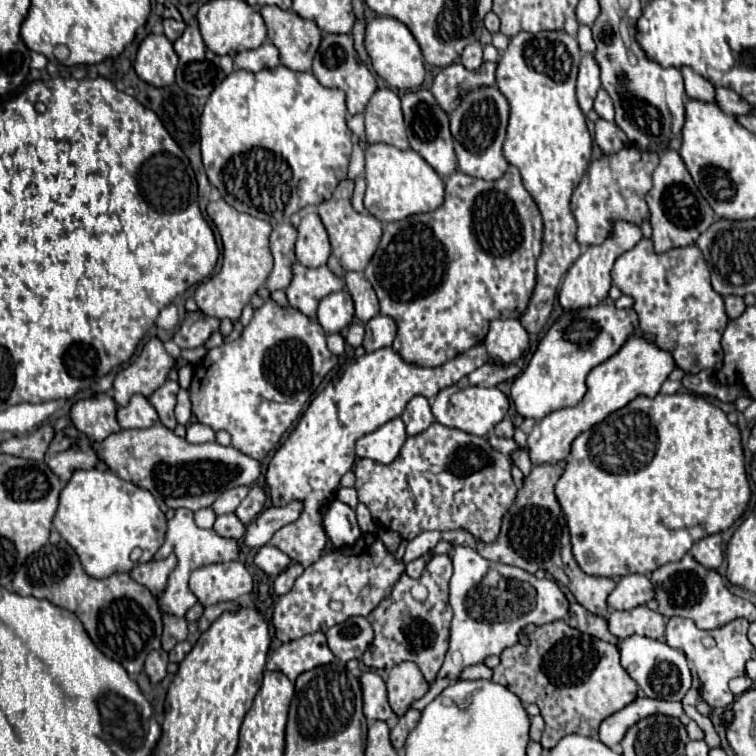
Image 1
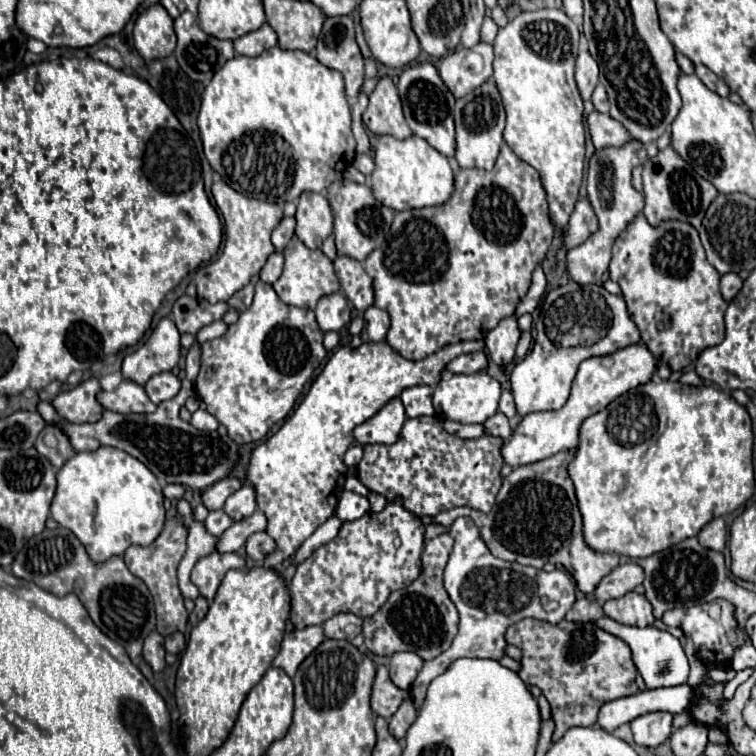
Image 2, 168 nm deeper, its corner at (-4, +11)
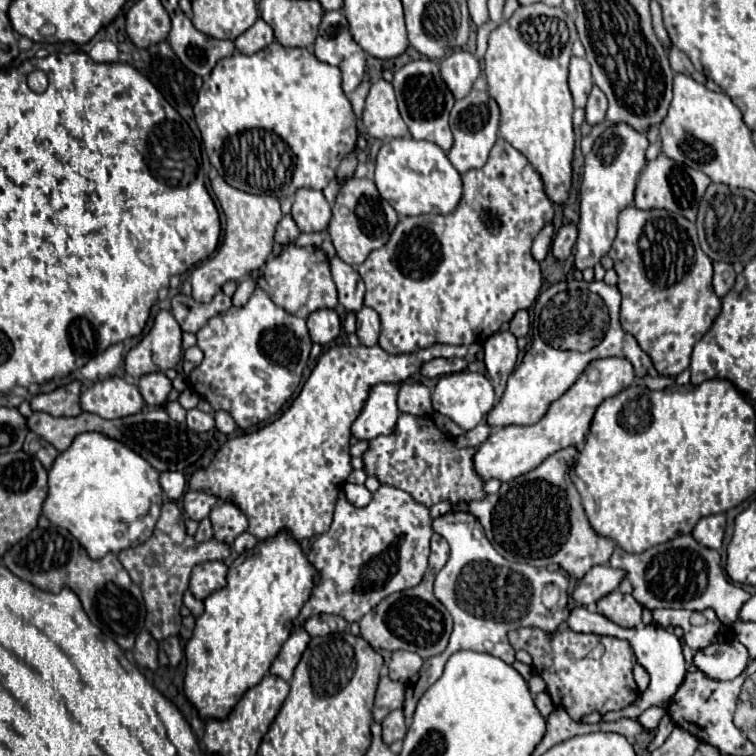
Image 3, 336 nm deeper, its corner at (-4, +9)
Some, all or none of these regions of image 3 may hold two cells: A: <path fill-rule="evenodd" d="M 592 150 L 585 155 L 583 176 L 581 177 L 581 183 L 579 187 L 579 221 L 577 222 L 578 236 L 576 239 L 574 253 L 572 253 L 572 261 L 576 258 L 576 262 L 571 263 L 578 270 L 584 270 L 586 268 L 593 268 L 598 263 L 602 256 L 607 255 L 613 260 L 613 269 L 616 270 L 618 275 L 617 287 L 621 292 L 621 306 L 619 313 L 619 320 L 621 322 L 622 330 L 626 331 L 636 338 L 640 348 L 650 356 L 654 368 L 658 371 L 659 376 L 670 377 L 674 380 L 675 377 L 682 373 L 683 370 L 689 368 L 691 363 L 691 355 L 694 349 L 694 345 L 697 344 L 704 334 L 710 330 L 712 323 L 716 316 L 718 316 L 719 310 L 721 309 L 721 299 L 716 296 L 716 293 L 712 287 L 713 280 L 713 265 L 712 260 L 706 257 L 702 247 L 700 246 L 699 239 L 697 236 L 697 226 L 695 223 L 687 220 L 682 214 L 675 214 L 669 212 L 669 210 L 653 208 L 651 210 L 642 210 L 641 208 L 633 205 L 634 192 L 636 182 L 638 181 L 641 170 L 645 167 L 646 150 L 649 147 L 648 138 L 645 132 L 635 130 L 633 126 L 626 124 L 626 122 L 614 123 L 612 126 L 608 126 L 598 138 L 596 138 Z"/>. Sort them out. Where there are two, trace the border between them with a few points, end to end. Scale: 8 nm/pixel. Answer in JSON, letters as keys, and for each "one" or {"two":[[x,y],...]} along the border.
{"A":{"two":[[632,205],[628,205],[617,216],[615,238],[607,254]]}}

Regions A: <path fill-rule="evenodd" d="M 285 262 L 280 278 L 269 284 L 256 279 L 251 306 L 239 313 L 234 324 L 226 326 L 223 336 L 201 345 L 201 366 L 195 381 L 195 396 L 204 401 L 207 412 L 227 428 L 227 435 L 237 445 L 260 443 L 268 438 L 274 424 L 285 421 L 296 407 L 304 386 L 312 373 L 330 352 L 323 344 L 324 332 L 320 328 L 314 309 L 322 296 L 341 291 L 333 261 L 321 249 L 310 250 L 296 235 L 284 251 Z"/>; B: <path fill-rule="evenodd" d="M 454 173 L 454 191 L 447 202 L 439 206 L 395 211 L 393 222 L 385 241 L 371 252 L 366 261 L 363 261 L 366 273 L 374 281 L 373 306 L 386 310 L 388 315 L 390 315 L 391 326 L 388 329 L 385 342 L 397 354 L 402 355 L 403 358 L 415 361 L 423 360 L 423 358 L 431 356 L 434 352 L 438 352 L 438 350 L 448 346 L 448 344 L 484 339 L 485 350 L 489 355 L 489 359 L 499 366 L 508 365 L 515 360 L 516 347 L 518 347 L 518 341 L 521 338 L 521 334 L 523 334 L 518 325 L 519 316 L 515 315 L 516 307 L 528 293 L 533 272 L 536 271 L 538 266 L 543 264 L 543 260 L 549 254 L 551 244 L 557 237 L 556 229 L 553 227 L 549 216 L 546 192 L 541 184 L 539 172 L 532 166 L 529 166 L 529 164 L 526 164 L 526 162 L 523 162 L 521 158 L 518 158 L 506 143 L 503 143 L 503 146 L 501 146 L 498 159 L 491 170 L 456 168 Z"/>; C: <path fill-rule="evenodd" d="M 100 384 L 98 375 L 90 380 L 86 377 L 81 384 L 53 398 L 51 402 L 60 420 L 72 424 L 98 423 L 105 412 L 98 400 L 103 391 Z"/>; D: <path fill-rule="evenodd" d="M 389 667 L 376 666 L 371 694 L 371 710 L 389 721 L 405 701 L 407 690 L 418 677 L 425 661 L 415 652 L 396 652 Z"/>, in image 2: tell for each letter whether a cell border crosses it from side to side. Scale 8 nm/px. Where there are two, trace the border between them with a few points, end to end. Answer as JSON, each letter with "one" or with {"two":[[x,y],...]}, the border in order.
{"A":{"two":[[272,284],[273,289],[284,302],[309,308],[312,311]]},"B":{"two":[[514,314],[502,317],[484,338]]},"C":"one","D":{"two":[[389,667],[388,674],[391,681],[405,692]]}}

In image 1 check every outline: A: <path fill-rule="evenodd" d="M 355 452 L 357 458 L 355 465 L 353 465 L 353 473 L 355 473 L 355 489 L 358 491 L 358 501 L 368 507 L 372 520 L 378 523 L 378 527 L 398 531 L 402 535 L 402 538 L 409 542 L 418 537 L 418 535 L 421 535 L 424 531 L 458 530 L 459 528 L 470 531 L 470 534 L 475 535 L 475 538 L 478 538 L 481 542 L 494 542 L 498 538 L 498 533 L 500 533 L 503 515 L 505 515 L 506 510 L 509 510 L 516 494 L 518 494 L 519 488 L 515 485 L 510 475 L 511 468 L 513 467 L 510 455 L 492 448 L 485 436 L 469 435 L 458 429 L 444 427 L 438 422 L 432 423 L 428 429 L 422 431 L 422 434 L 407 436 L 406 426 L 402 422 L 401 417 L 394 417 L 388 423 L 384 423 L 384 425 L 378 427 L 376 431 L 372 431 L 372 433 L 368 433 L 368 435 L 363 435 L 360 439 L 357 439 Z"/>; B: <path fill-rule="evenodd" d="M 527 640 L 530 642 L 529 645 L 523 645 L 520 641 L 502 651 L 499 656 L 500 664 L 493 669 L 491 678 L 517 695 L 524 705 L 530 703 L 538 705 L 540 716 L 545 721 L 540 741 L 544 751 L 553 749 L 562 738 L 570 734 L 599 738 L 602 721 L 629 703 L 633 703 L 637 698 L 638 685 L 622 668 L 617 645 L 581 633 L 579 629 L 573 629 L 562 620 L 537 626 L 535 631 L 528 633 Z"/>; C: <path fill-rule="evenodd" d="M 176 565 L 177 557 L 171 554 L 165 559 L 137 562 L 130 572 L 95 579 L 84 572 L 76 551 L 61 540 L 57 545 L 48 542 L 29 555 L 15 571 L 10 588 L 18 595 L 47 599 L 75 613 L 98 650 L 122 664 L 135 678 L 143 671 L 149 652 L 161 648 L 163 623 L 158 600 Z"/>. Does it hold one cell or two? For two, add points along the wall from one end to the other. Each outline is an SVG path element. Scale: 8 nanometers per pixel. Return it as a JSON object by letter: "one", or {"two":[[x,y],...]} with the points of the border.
{"A":{"two":[[407,436],[397,456],[390,462],[378,462],[367,457],[357,458]]},"B":"one","C":{"two":[[129,572],[143,586],[157,601]]}}

